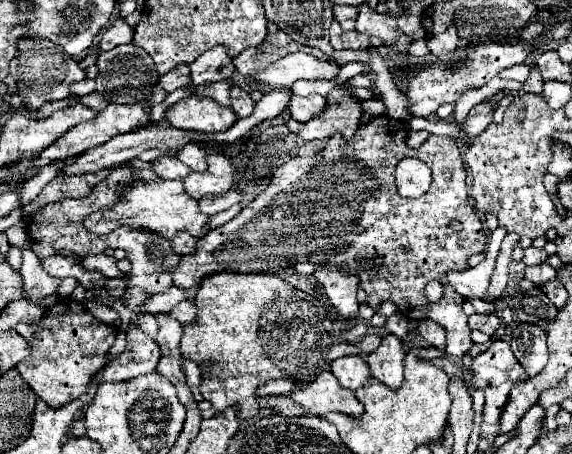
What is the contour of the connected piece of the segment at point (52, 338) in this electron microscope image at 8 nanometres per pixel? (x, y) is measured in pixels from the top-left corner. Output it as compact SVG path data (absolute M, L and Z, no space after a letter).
M70 297L58 299L52 307L48 307L40 323L16 325L16 331L32 345L30 357L22 359L16 369L30 389L54 409L86 393L92 375L106 365L106 353L118 335L118 327L98 321L80 301Z

